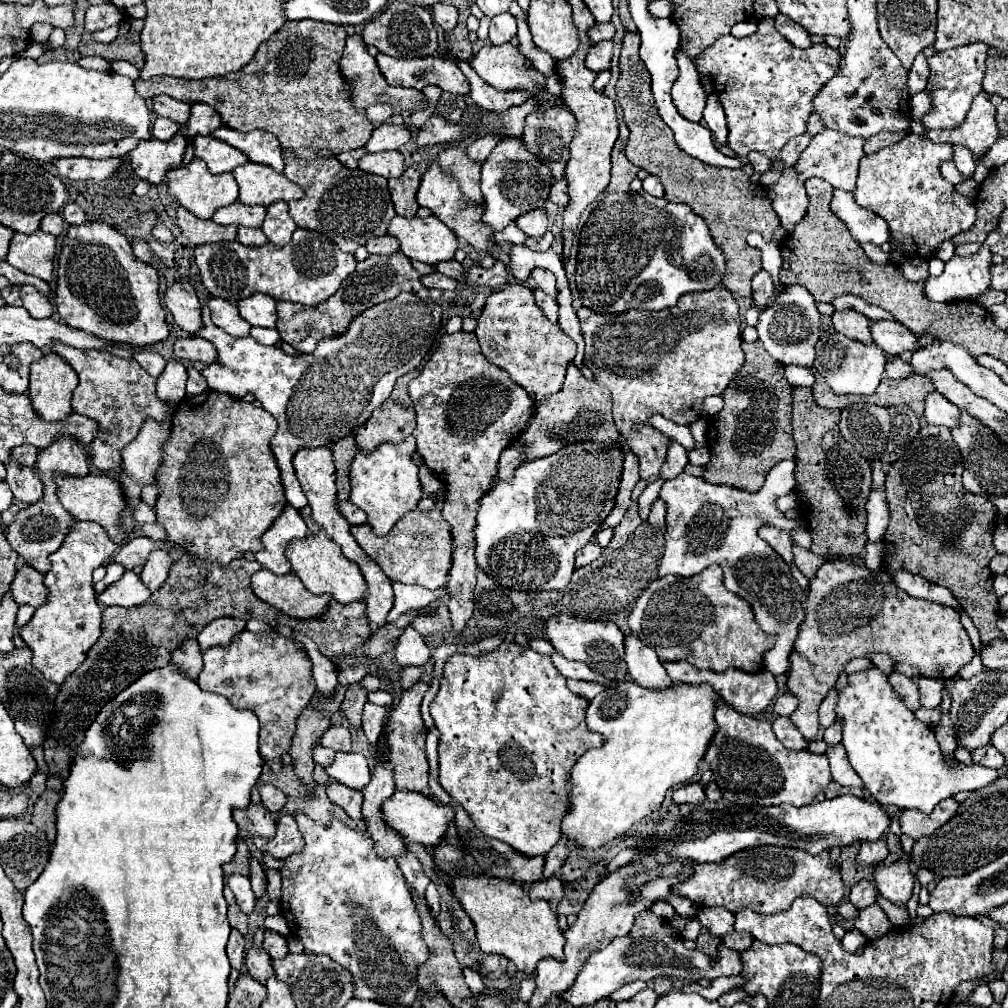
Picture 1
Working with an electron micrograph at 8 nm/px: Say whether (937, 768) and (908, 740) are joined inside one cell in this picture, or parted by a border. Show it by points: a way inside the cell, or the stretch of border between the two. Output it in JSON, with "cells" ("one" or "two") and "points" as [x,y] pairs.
{"cells":"one","points":[[919,757]]}

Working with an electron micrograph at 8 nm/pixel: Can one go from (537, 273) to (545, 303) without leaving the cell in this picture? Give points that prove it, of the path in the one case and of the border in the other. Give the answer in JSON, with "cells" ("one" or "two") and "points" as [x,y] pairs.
{"cells":"two","points":[[532,286],[540,288],[540,290],[543,290],[546,294],[548,294],[548,296],[551,296],[552,298],[556,299]]}

